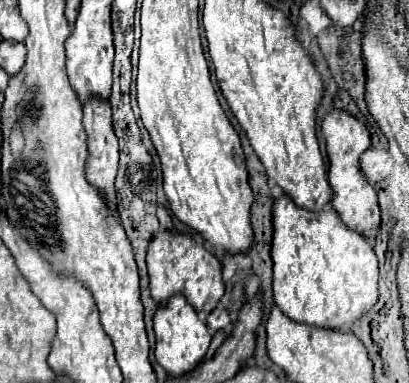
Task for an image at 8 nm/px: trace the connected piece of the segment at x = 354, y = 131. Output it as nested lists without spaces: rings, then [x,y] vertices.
[[[332,110],[322,122],[322,134],[326,136],[326,152],[330,160],[328,182],[334,192],[332,206],[336,208],[346,226],[358,230],[368,240],[374,240],[376,232],[380,230],[380,208],[376,200],[376,190],[372,188],[372,184],[368,184],[358,162],[360,154],[370,148],[370,132],[362,122],[358,122],[348,112]]]

